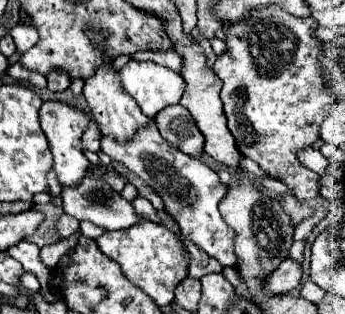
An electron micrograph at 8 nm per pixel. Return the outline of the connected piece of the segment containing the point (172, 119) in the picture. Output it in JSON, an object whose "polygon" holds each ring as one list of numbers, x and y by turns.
{"polygon":[[168,105,162,109,154,121,158,123,158,129,162,137,176,149,180,149,186,155,200,157,204,153,204,137,198,131,190,111,182,105]]}

